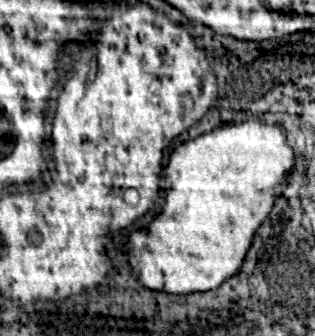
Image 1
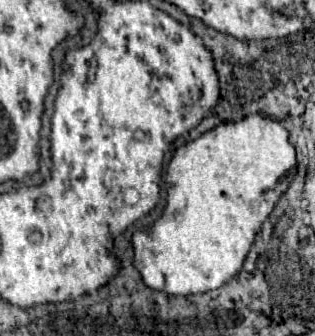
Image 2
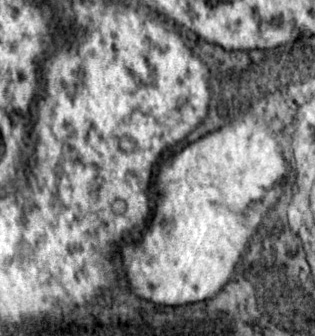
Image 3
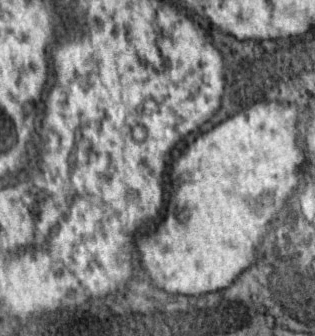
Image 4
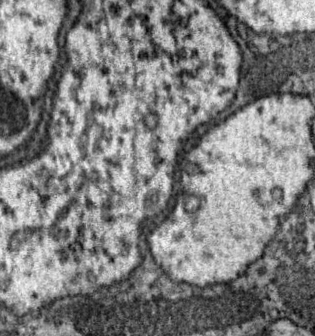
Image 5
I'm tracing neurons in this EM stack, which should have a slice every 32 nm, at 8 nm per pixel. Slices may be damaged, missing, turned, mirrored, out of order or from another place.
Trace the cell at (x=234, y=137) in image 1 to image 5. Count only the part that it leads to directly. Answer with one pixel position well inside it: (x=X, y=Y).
(x=251, y=170)

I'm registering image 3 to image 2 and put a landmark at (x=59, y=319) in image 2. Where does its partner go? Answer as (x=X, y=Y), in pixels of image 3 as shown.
(x=46, y=329)

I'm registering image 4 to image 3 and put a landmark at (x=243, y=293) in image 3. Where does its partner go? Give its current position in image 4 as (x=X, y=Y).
(x=256, y=282)

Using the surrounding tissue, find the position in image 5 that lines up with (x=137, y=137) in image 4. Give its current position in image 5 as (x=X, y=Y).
(x=149, y=125)

